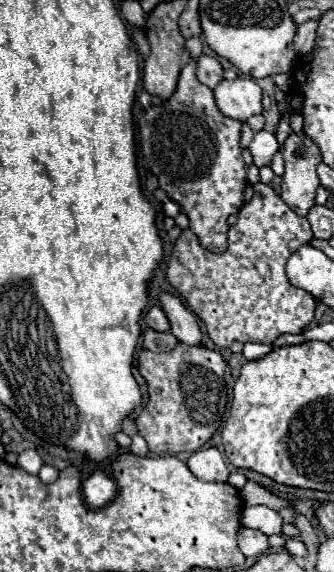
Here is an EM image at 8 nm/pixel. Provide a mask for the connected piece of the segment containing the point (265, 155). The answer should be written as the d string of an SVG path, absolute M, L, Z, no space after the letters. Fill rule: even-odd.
M267 131L255 133L255 137L253 137L251 145L249 145L249 151L251 151L253 163L255 163L257 167L269 165L273 153L277 153L277 139L275 139L275 135L271 135L271 133L267 133ZM265 137L267 137L269 145L265 145Z

